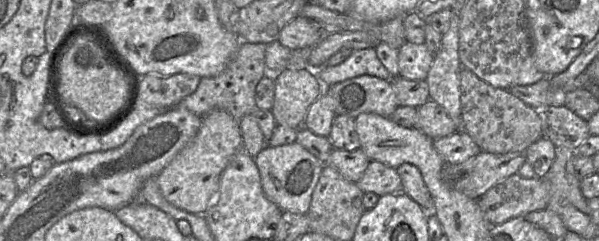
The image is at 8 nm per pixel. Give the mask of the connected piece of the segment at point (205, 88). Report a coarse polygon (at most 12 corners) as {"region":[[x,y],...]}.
{"region":[[241,42],[223,71],[200,78],[175,107],[223,109],[237,121],[259,109],[269,73],[265,43]]}

